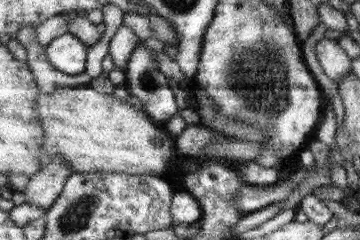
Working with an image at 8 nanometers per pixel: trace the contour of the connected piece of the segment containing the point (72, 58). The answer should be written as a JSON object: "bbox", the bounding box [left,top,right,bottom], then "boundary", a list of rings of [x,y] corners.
{"bbox":[46,33,87,75],"boundary":[[[74,33],[58,36],[46,46],[49,62],[61,72],[81,75],[86,72],[87,46]]]}

